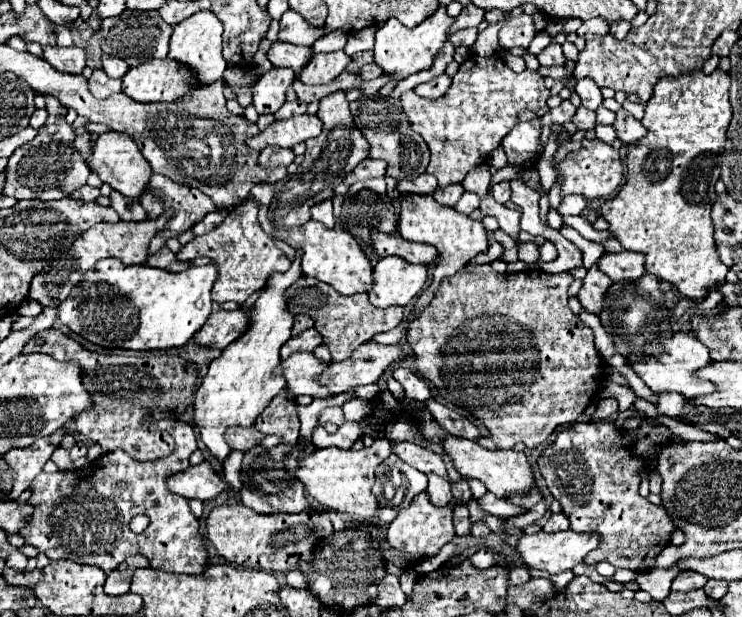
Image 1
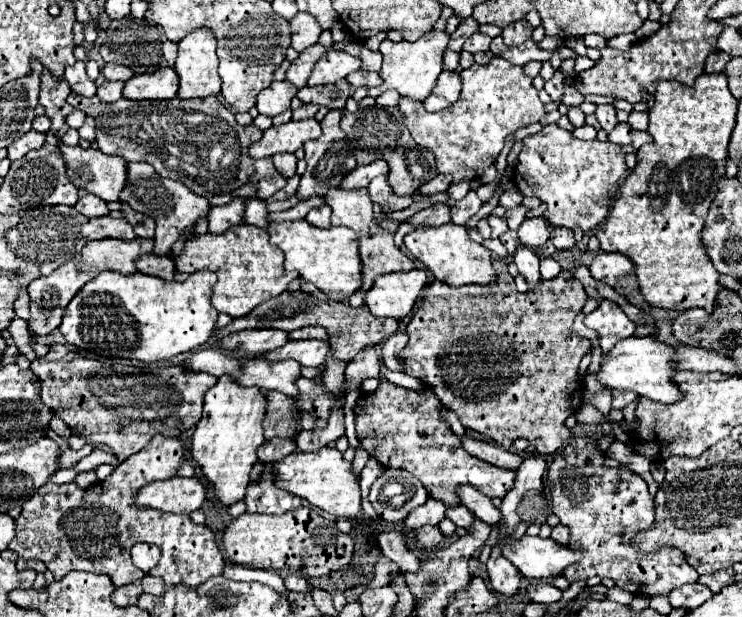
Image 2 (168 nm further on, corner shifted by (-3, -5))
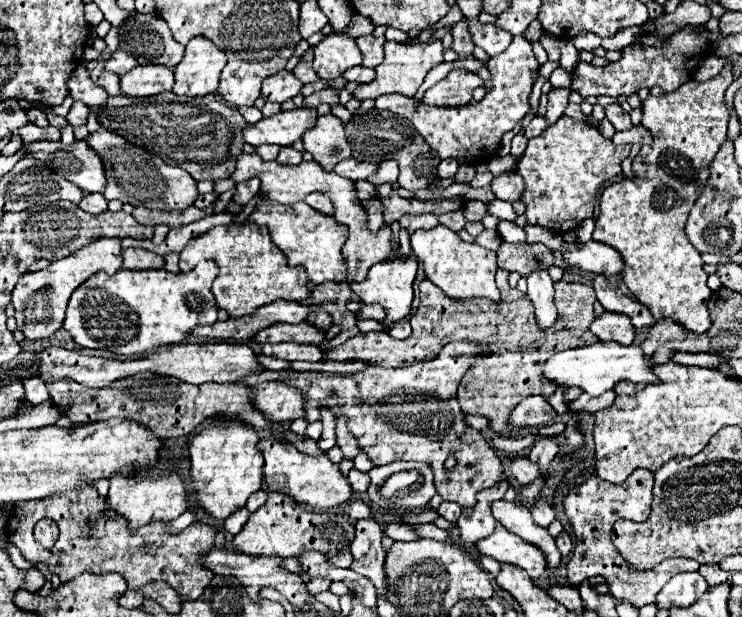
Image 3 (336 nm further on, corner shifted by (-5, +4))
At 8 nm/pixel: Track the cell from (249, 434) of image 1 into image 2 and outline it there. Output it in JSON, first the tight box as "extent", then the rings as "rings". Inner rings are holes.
{"extent":[259,438,295,462],"rings":[[[273,438],[269,442],[265,442],[259,448],[259,460],[261,462],[277,462],[281,458],[285,458],[287,454],[291,454],[295,450],[295,444],[291,438]]]}

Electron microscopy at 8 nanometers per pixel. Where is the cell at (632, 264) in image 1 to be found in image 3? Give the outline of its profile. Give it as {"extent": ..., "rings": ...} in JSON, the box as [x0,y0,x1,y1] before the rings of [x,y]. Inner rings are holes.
{"extent":[563,241,623,277],"rings":[[[575,241],[565,243],[563,263],[567,267],[579,267],[587,273],[603,275],[603,277],[619,275],[623,269],[621,255],[613,247],[607,247],[605,243],[597,243],[597,241],[579,243],[577,247]]]}

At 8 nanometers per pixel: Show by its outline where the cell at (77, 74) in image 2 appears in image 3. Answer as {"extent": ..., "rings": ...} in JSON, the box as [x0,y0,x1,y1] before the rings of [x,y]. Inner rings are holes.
{"extent":[69,65,107,113],"rings":[[[79,65],[71,79],[69,79],[69,91],[71,91],[71,97],[77,99],[77,101],[83,101],[87,107],[95,109],[97,113],[103,111],[105,103],[107,103],[107,91],[101,89],[95,81],[91,81],[87,69],[83,65]]]}

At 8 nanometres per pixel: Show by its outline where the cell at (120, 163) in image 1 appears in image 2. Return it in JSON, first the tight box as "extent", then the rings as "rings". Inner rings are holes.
{"extent":[61,144,127,202],"rings":[[[61,144],[61,152],[67,162],[67,176],[77,188],[85,188],[105,202],[119,200],[127,180],[127,164],[121,156],[105,154],[99,148],[83,150],[65,144]]]}

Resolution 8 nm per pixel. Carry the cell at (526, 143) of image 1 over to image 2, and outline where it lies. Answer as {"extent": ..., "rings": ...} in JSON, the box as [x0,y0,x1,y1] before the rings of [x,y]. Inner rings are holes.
{"extent":[515,124,627,230],"rings":[[[557,124],[545,126],[541,132],[527,136],[523,140],[523,148],[517,156],[517,166],[515,166],[515,176],[525,180],[531,188],[517,188],[523,196],[539,196],[547,204],[547,212],[543,214],[553,226],[565,226],[565,228],[581,228],[581,230],[591,230],[595,228],[611,208],[611,202],[617,194],[617,188],[627,176],[627,164],[625,164],[625,154],[621,148],[613,142],[601,142],[601,140],[577,140],[571,132],[559,128]]]}

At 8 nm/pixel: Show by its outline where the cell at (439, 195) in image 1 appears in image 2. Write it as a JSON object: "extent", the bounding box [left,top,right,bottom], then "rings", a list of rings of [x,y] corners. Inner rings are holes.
{"extent":[411,204,451,226],"rings":[[[435,204],[435,206],[429,206],[421,212],[417,212],[415,216],[411,216],[411,222],[415,226],[441,226],[441,224],[451,222],[449,212],[451,212],[451,208],[447,204]]]}

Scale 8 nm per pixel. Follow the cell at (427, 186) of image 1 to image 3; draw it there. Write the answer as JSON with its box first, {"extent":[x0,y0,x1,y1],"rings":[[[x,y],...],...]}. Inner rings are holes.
{"extent":[439,159,459,179],"rings":[[[445,159],[445,161],[441,161],[441,165],[439,165],[439,179],[455,177],[457,169],[459,169],[459,163],[457,163],[455,159]]]}

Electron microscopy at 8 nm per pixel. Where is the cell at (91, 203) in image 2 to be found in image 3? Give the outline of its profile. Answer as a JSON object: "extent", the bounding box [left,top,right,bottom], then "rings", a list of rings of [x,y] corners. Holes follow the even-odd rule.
{"extent":[79,193,107,215],"rings":[[[95,193],[95,195],[83,195],[79,207],[91,215],[99,215],[103,211],[107,211],[107,199],[101,195],[101,193]]]}

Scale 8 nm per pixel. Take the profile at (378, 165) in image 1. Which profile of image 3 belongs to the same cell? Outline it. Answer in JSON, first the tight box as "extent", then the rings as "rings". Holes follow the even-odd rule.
{"extent":[335,157,377,181],"rings":[[[353,157],[351,159],[345,159],[345,161],[341,161],[341,163],[335,165],[335,173],[337,175],[347,177],[347,179],[353,179],[353,181],[367,179],[369,175],[375,173],[375,169],[377,169],[375,163],[359,163]]]}

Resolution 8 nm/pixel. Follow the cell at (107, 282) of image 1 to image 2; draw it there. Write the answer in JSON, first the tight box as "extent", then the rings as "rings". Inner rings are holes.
{"extent":[59,270,217,362],"rings":[[[105,270],[89,280],[69,302],[59,330],[67,344],[101,356],[135,358],[141,362],[167,360],[211,342],[217,322],[217,310],[211,306],[215,284],[217,274],[211,270],[199,270],[185,282],[165,282],[141,272],[125,276]]]}

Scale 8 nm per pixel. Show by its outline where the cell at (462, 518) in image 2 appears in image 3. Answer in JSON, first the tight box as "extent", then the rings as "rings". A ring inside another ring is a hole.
{"extent":[435,501,461,523],"rings":[[[443,501],[435,511],[437,511],[443,519],[447,519],[447,521],[451,521],[451,523],[455,523],[455,521],[459,519],[459,515],[461,515],[461,507],[455,505],[455,503],[447,503],[447,501]]]}

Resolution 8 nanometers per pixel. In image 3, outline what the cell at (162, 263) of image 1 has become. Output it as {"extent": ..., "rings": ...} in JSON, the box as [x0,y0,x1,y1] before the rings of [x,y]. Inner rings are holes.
{"extent":[121,247,163,269],"rings":[[[129,247],[123,251],[123,267],[121,269],[161,269],[163,257],[155,255],[141,247]]]}

